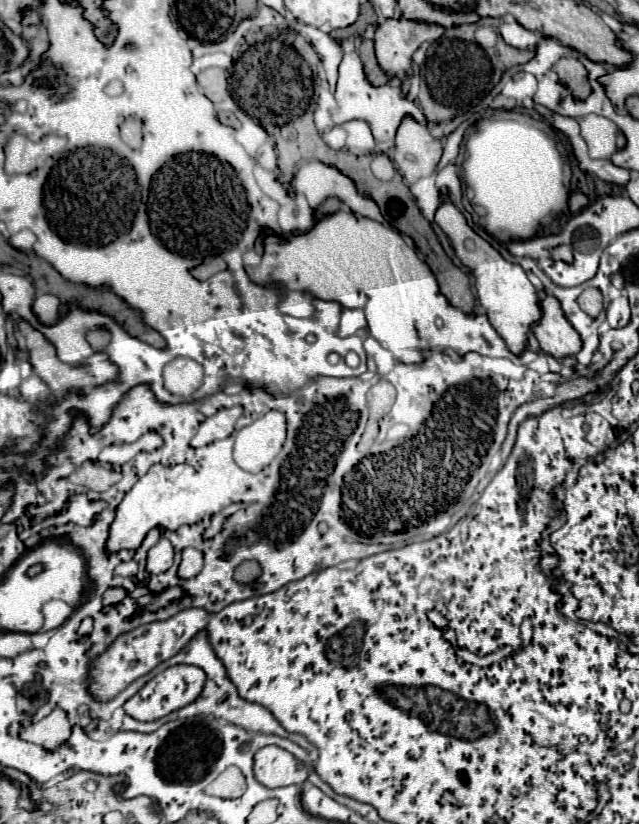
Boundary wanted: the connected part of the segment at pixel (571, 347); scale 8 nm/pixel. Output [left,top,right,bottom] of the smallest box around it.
[533,295,581,359]

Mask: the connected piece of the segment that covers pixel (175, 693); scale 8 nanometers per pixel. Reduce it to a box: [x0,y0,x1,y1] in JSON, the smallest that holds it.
[125,665,205,721]

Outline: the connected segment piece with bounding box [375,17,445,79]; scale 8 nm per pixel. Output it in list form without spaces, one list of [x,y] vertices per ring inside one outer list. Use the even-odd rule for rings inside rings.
[[[385,19],[375,31],[375,53],[387,75],[405,79],[411,55],[423,41],[435,41],[445,33],[441,25],[419,23],[413,19]]]

